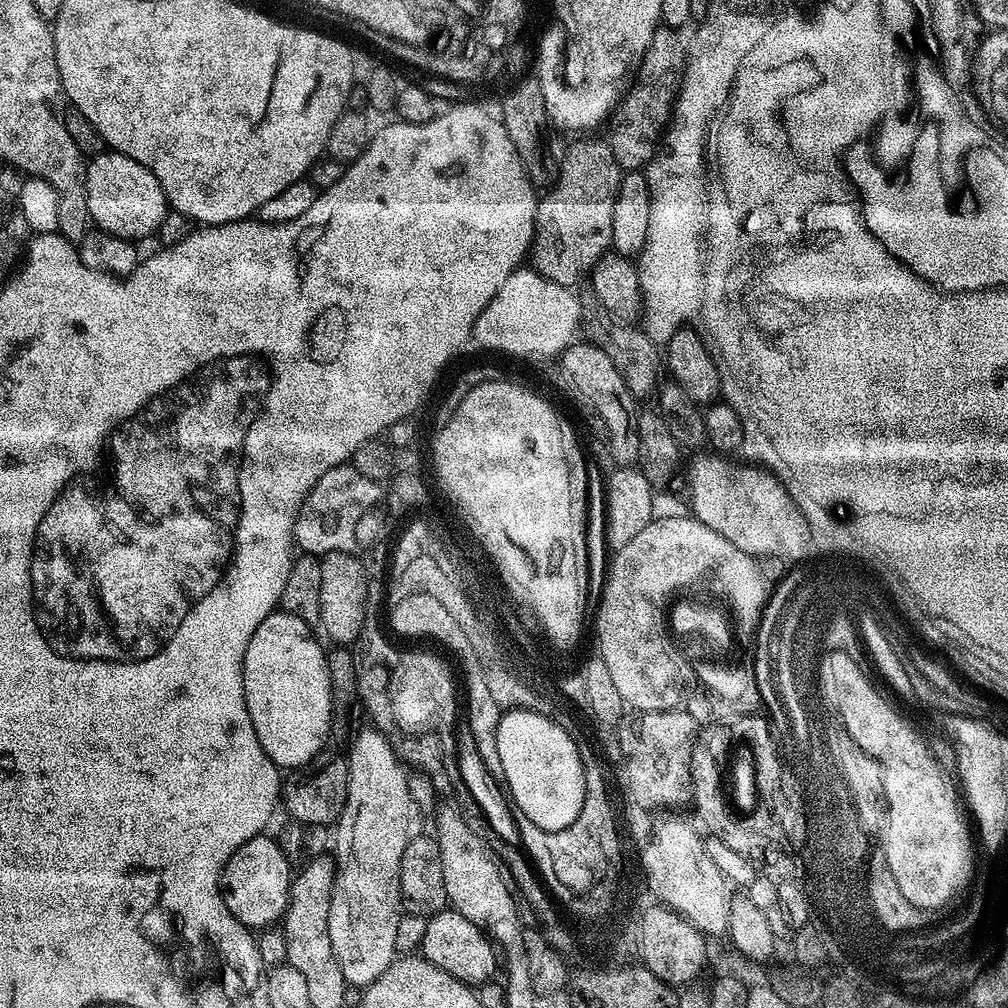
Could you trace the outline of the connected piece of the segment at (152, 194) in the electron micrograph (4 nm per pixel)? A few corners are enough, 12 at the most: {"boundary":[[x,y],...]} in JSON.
{"boundary":[[105,150],[87,161],[99,231],[155,237],[164,191],[146,166]]}

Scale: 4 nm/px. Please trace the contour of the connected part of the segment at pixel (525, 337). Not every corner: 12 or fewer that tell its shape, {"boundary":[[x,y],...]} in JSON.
{"boundary":[[531,270],[502,282],[476,337],[559,357],[580,328],[572,288]]}

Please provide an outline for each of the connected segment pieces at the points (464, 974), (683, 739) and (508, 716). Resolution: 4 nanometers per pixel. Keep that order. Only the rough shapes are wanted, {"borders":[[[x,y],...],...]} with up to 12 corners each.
{"borders":[[[455,910],[427,917],[419,951],[469,986],[498,972],[487,932]],[[687,710],[641,712],[621,730],[640,804],[693,799],[698,735]],[[505,711],[498,762],[511,803],[561,832],[583,808],[575,742],[549,717]]]}

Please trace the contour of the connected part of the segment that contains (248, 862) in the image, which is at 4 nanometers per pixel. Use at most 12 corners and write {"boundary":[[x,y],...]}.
{"boundary":[[267,834],[238,846],[220,876],[250,930],[288,911],[294,868]]}

